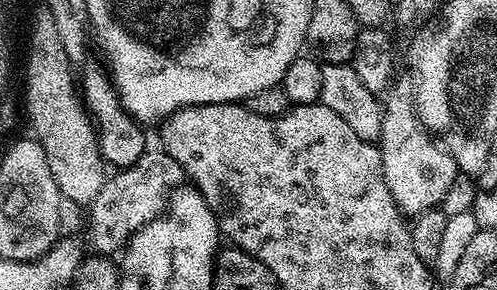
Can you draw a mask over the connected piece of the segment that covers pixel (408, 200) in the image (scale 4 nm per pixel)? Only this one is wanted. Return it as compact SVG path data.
M409 89L396 90L385 99L382 135L376 142L382 152L382 175L388 184L388 192L392 192L392 200L396 200L403 215L417 216L428 209L441 207L445 193L460 171L445 146L418 118L413 93Z

